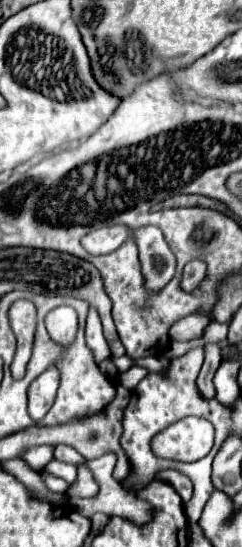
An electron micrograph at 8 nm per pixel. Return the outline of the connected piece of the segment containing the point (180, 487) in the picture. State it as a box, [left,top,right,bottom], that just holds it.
[156,469,192,501]

